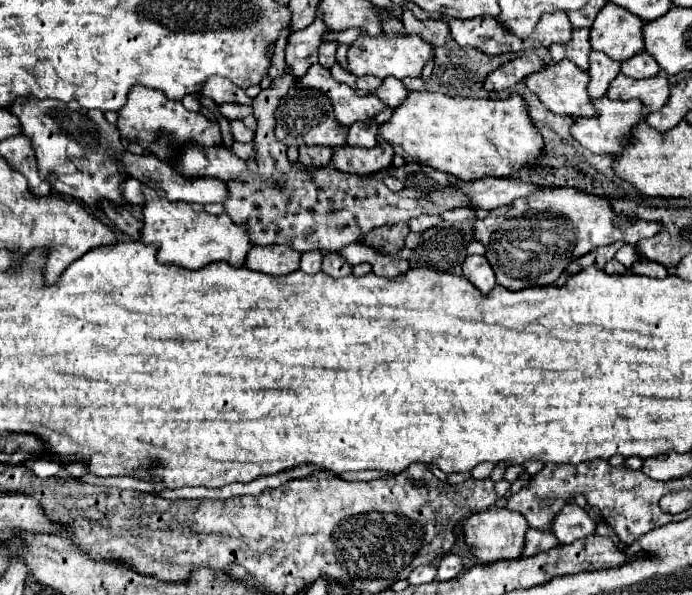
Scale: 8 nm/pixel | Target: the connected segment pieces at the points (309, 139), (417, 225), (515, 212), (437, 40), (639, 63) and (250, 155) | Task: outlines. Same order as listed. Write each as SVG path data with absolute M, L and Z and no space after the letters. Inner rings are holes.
M291 86L287 96L279 100L279 106L275 110L275 136L285 146L343 146L347 140L349 128L341 126L335 120L331 100L325 96L325 92L319 92L315 88L299 88Z
M419 216L419 218L409 220L409 228L415 234L421 234L421 232L425 232L429 228L439 228L441 224L443 224L441 216Z
M547 188L533 196L519 198L507 208L491 210L487 218L475 222L473 238L485 246L485 258L495 272L497 284L507 290L523 290L555 284L563 268L599 246L613 244L613 240L637 244L641 238L651 238L659 230L661 226L657 222L647 220L627 218L613 222L609 202L601 196L595 198L577 188ZM613 224L617 234L613 234Z
M403 10L401 22L403 22L405 32L409 36L417 34L431 46L443 46L447 42L447 36L449 36L447 22L441 22L441 20L425 20L425 22L421 22L411 14L411 10Z
M641 52L641 54L621 62L621 72L629 78L653 78L661 72L661 68L651 54Z
M233 142L231 150L241 156L243 160L253 160L255 158L255 144L253 142L247 142L247 144L241 144L241 142Z

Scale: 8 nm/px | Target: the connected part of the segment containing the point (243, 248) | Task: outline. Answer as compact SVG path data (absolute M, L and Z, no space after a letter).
M143 188L143 194L145 194L145 208L143 208L143 242L147 244L155 244L159 248L159 254L157 254L157 260L161 264L175 264L175 266L181 266L181 268L187 268L187 270L199 270L211 262L227 262L231 266L245 266L245 258L247 258L247 252L251 250L253 242L249 238L249 232L243 224L235 224L227 214L221 214L221 216L213 216L213 214L207 214L207 212L195 212L191 208L189 202L171 202L167 200L165 192L157 192L155 188Z

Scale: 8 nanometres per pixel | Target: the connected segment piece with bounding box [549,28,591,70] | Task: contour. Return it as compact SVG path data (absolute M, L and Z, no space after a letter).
M585 28L573 30L573 38L569 40L569 44L553 44L553 48L549 48L549 52L555 62L571 60L579 68L589 70L589 52L591 52L589 30L585 30Z

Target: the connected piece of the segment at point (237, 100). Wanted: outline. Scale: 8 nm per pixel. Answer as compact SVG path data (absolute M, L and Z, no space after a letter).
M213 76L213 80L207 80L201 94L211 98L215 104L251 104L253 102L245 94L245 90L237 88L231 80L225 80L219 76Z

